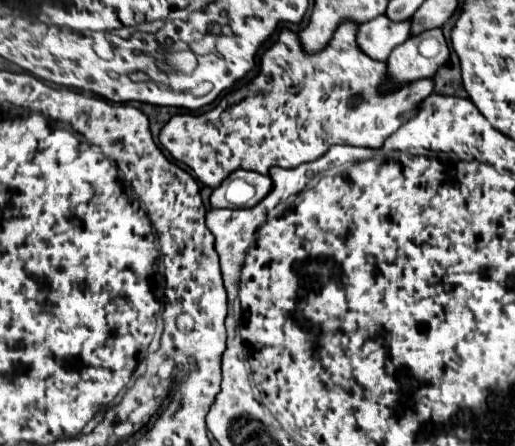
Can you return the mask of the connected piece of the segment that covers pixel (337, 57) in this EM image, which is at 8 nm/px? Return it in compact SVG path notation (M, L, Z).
M341 22L325 50L309 54L305 52L299 36L293 30L283 28L277 42L261 56L261 68L249 84L249 88L257 94L233 104L223 98L215 108L201 114L175 114L159 132L161 146L167 148L175 160L187 164L195 172L195 178L209 188L221 186L221 182L237 168L267 174L271 166L295 168L299 164L313 162L333 144L381 148L399 126L419 112L421 102L433 94L435 82L433 78L425 78L381 92L379 86L387 82L387 64L369 58L359 48L357 32L357 22Z

